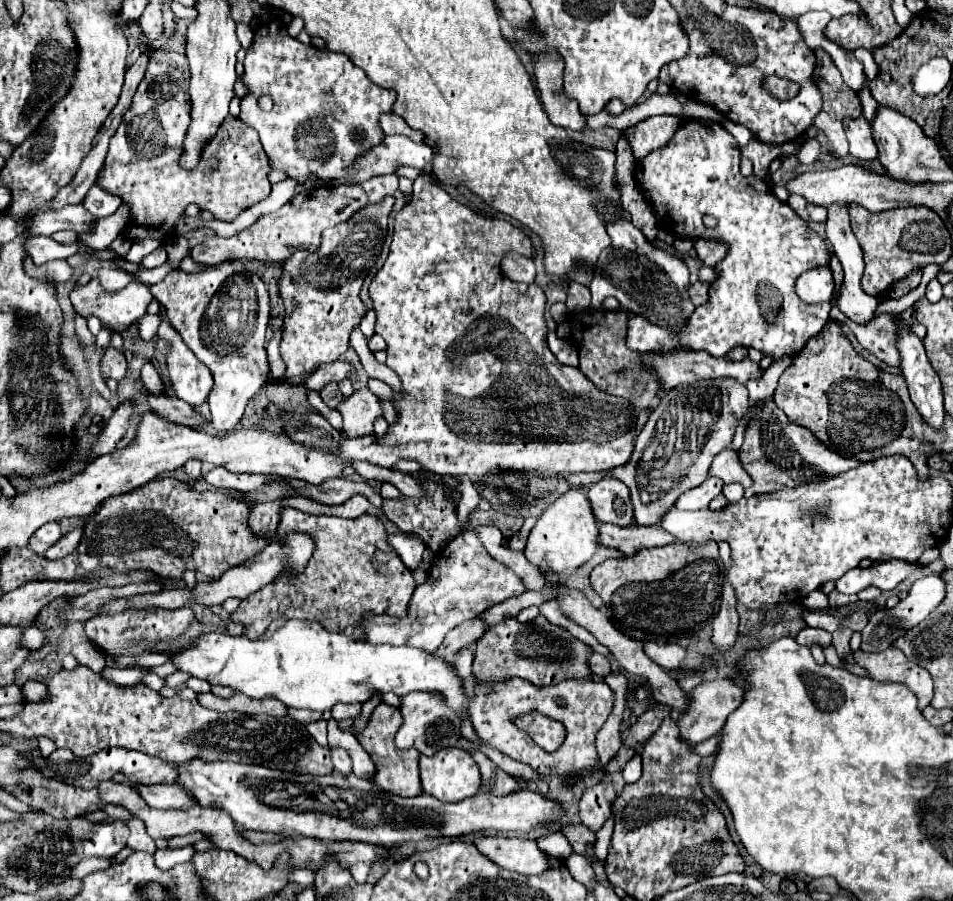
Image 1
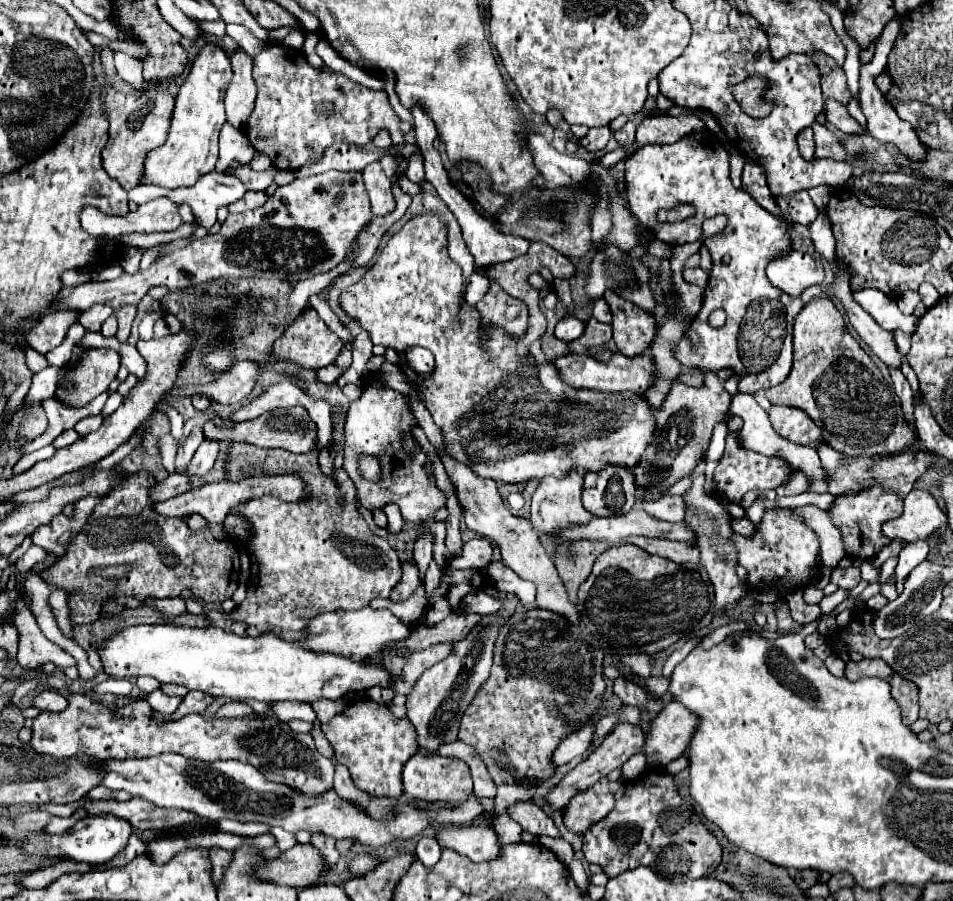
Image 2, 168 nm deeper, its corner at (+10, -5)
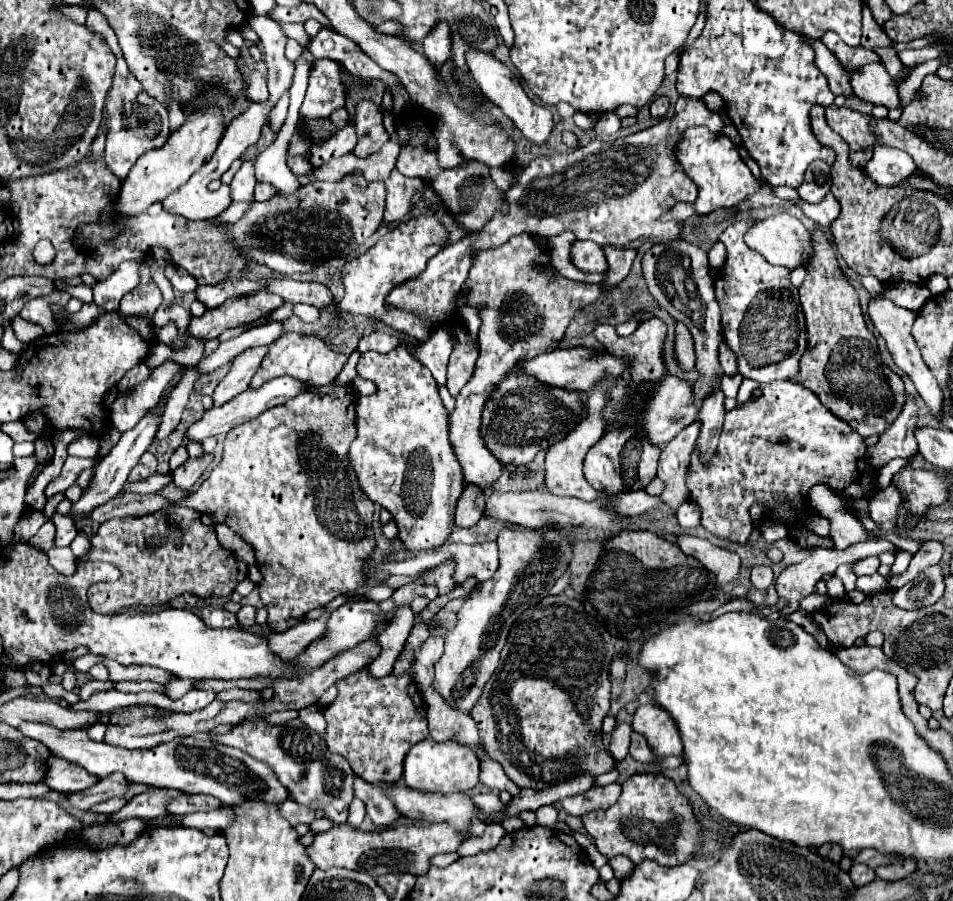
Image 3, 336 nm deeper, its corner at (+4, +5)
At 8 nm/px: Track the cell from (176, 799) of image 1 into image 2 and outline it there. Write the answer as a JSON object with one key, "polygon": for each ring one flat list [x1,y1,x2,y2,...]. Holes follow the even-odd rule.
{"polygon":[[94,786,88,794,90,800,128,800,130,796,124,792,116,792,116,790,108,790,106,786]]}

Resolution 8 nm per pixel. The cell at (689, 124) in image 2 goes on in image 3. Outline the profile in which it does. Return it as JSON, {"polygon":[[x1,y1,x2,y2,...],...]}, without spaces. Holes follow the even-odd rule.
{"polygon":[[656,98,652,104,650,104,650,114,652,118,664,118,668,110,668,98]]}

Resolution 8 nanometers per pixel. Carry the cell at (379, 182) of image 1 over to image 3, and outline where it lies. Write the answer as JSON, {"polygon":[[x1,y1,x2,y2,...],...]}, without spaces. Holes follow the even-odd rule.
{"polygon":[[392,170,390,178,386,178,386,212,384,222,396,222,410,212,410,198,422,186,418,178,406,178,398,170]]}

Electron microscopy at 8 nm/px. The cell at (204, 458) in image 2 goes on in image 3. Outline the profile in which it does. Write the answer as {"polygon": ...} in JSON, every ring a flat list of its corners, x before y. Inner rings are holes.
{"polygon":[[202,454,198,458,188,458,180,468,176,468,172,472,172,478,174,478,174,484,182,490,190,490,192,484,202,476,202,472,210,466,210,462,214,460,214,454]]}

